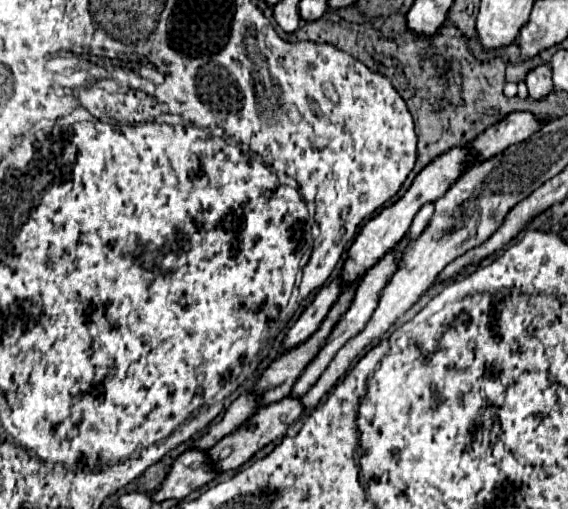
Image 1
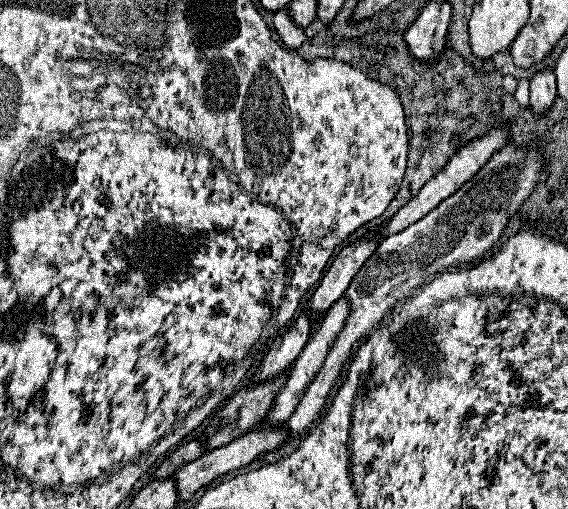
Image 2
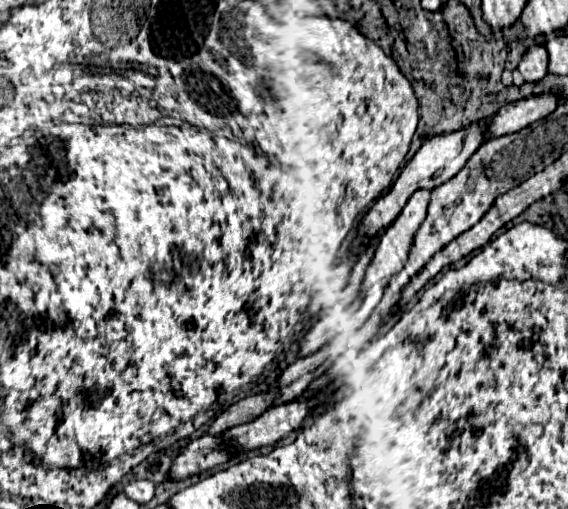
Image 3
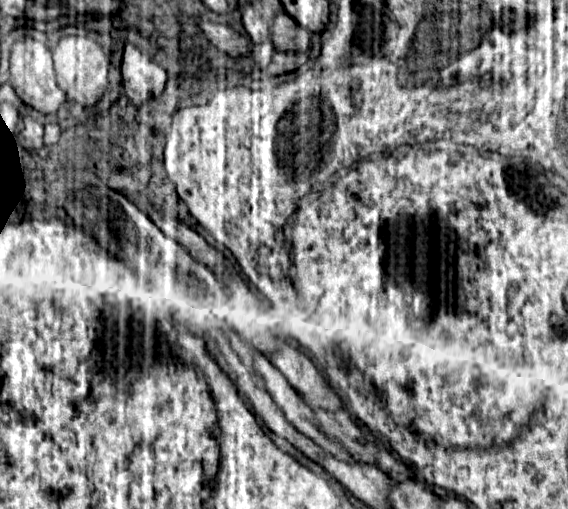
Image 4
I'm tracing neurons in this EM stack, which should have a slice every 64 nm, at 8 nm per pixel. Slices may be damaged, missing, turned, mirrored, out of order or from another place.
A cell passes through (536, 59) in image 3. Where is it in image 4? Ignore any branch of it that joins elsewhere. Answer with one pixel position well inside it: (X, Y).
(30, 137)

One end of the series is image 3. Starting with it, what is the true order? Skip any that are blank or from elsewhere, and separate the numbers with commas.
3, 1, 2, 4

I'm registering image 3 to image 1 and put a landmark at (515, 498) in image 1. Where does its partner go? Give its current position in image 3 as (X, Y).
(504, 484)

